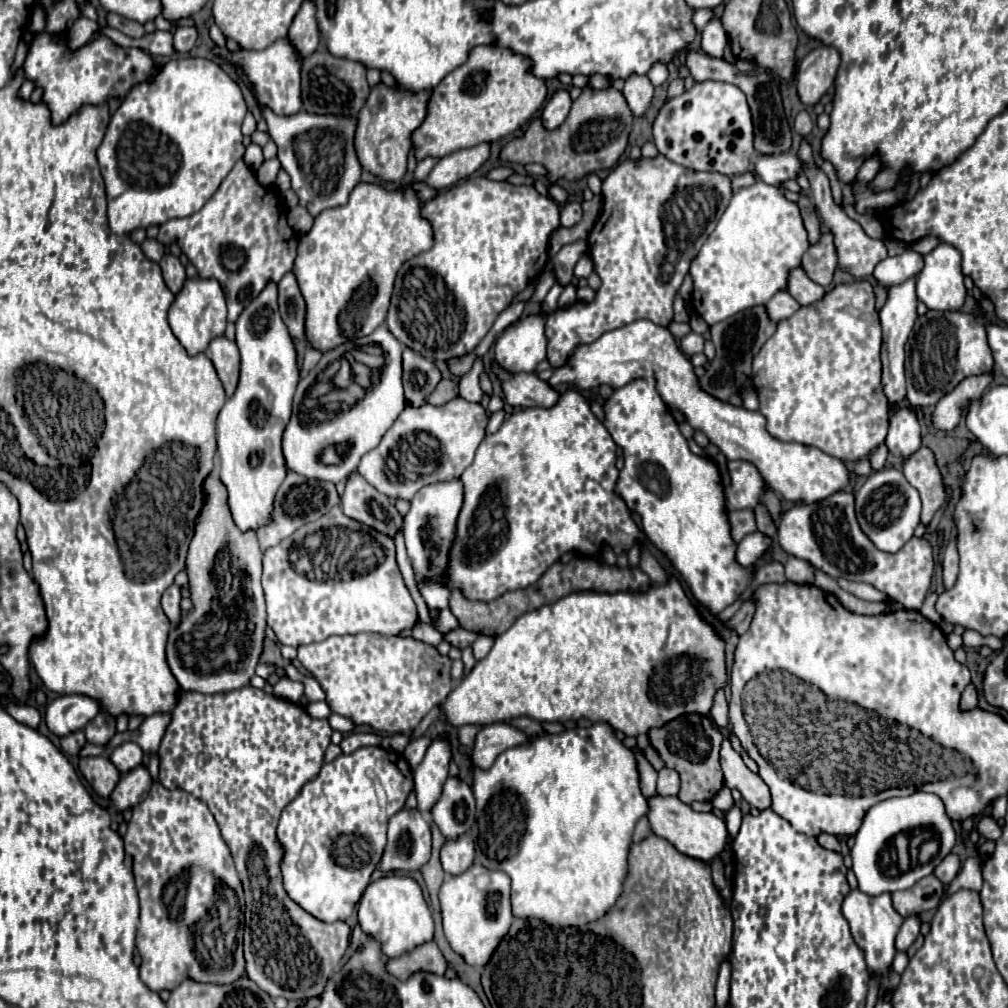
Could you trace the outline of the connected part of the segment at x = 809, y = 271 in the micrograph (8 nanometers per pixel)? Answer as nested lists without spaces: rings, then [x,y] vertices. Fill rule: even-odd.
[[[822,234],[822,238],[806,250],[802,258],[802,268],[810,280],[818,282],[820,286],[828,286],[832,282],[836,262],[838,258],[830,234]]]

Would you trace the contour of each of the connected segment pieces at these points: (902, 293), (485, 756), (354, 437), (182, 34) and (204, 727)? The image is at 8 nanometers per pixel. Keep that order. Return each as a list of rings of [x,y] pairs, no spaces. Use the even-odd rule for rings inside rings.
[[[914,278],[906,280],[904,284],[892,286],[888,290],[888,300],[884,308],[880,310],[880,324],[882,324],[882,392],[888,400],[888,408],[898,406],[906,398],[906,378],[904,378],[904,346],[910,336],[910,330],[918,318],[916,314],[916,290],[914,290]]]
[[[508,722],[488,724],[480,728],[480,732],[474,738],[470,762],[480,770],[488,770],[494,764],[494,758],[502,754],[502,750],[508,750],[510,746],[520,746],[526,742],[528,742],[528,736]]]
[[[386,324],[378,326],[374,334],[362,338],[362,342],[374,342],[378,346],[382,346],[382,350],[386,350],[386,366],[382,366],[382,378],[378,382],[378,386],[374,386],[374,390],[370,390],[370,394],[366,394],[366,398],[356,400],[350,408],[343,410],[334,418],[323,422],[302,422],[299,417],[300,408],[306,393],[316,382],[316,376],[330,364],[334,362],[336,350],[326,352],[320,360],[320,364],[312,370],[312,374],[308,378],[299,380],[293,397],[293,412],[284,430],[284,438],[282,438],[282,452],[284,452],[284,462],[286,468],[290,472],[296,472],[300,476],[306,478],[318,478],[318,480],[328,480],[328,482],[340,482],[344,480],[350,472],[356,470],[360,458],[372,450],[374,446],[378,446],[378,442],[382,440],[382,436],[386,434],[386,430],[394,424],[394,420],[398,418],[398,414],[406,408],[406,398],[404,398],[404,388],[402,383],[402,353],[403,346],[398,342],[398,338],[394,338],[394,334],[390,334],[390,330],[386,330]],[[330,446],[350,446],[350,450],[344,454],[344,458],[336,464],[324,464],[322,462],[322,452]]]
[[[182,26],[182,28],[178,28],[174,32],[174,48],[176,48],[176,52],[188,54],[192,50],[196,38],[198,38],[196,26]]]
[[[252,686],[226,694],[200,694],[188,690],[182,690],[180,694],[178,706],[172,710],[172,720],[158,748],[160,784],[166,788],[182,788],[202,800],[214,814],[222,838],[232,852],[244,886],[244,914],[250,930],[246,932],[244,942],[246,974],[272,998],[284,996],[286,1000],[306,1000],[310,996],[318,996],[350,946],[352,928],[340,920],[328,924],[314,918],[286,894],[280,874],[284,850],[276,838],[276,826],[282,810],[300,794],[302,786],[318,776],[324,764],[324,752],[330,744],[332,728],[328,720],[312,718],[302,706],[268,696],[264,690]]]

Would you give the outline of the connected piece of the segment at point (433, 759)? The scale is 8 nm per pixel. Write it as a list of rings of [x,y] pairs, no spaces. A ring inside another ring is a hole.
[[[432,740],[422,764],[414,770],[414,792],[420,812],[430,812],[442,794],[442,786],[448,778],[448,762],[452,758],[450,744],[446,740]]]

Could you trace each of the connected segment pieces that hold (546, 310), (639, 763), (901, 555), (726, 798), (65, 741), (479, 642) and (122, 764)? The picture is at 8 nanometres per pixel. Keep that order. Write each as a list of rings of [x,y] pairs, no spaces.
[[[558,282],[552,286],[552,290],[546,294],[546,298],[542,300],[542,314],[552,314],[556,308],[558,308],[558,296],[560,296],[560,292],[562,292],[564,288],[562,286],[558,286]]]
[[[632,748],[634,756],[636,756],[636,768],[638,768],[638,776],[640,776],[640,790],[644,796],[652,796],[656,792],[656,778],[658,772],[652,768],[652,764],[644,758],[640,748]]]
[[[840,490],[822,502],[794,504],[780,516],[778,542],[788,554],[808,560],[814,568],[828,576],[842,576],[854,582],[872,584],[880,592],[886,592],[890,598],[902,602],[908,610],[920,610],[930,588],[934,566],[932,544],[926,538],[912,536],[896,554],[878,552],[856,520],[852,492]]]
[[[724,786],[724,788],[714,796],[712,804],[714,804],[714,808],[718,808],[718,810],[730,810],[730,808],[734,806],[734,800],[732,800],[732,796],[730,796],[730,788]]]
[[[74,732],[70,736],[60,738],[62,752],[66,752],[66,754],[80,754],[80,750],[84,748],[84,744],[86,744],[86,738],[84,738],[82,732]]]
[[[478,636],[476,638],[476,642],[472,644],[472,648],[474,648],[474,658],[476,660],[482,660],[488,652],[490,652],[490,648],[492,648],[492,644],[494,644],[494,640],[490,638],[490,636]]]
[[[124,742],[122,746],[118,746],[118,748],[110,754],[110,762],[118,768],[120,774],[126,774],[126,772],[130,772],[132,768],[140,766],[140,764],[142,764],[142,758],[144,758],[144,752],[142,752],[140,746],[134,744],[134,742]]]

